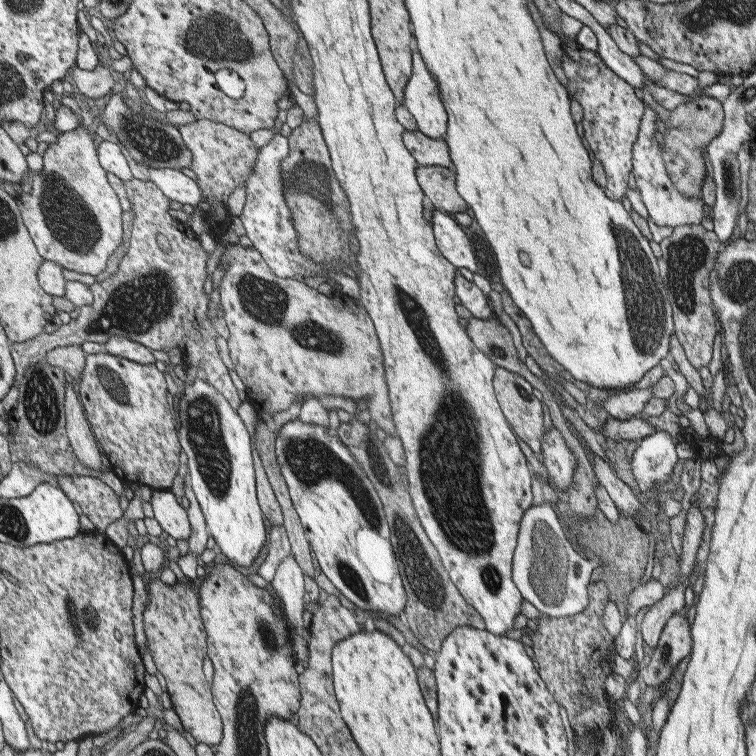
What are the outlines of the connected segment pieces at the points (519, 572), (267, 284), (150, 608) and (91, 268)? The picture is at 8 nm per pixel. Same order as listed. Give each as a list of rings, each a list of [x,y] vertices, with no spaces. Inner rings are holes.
[[[534,504],[522,514],[511,561],[511,578],[523,600],[530,602],[541,614],[553,618],[580,613],[588,605],[586,593],[589,574],[600,566],[598,559],[586,559],[577,546],[573,529],[563,532],[559,515],[549,504]]]
[[[241,245],[230,246],[239,249],[233,252],[233,262],[227,262],[224,267],[218,291],[222,320],[228,328],[226,342],[233,370],[239,376],[245,390],[246,401],[252,404],[257,419],[267,423],[271,416],[281,410],[287,410],[303,395],[319,399],[319,397],[344,397],[366,400],[366,409],[377,428],[387,437],[396,437],[391,420],[389,398],[386,390],[377,390],[375,384],[383,386],[383,366],[379,342],[375,338],[369,316],[363,310],[353,310],[351,300],[343,298],[327,298],[321,296],[315,289],[305,286],[303,281],[282,279],[274,275],[271,268],[257,250]]]
[[[160,578],[151,580],[147,593],[149,604],[143,613],[143,622],[149,648],[159,666],[157,670],[161,670],[165,678],[171,708],[184,730],[197,743],[211,746],[222,740],[223,722],[212,697],[213,662],[207,658],[205,650],[207,638],[201,618],[198,587],[178,582],[169,586]]]
[[[86,126],[60,133],[56,142],[49,144],[42,156],[43,170],[34,174],[30,195],[21,196],[24,223],[41,256],[69,270],[94,277],[108,267],[109,259],[124,241],[123,205],[110,183],[107,170],[101,164],[98,147],[98,139]]]

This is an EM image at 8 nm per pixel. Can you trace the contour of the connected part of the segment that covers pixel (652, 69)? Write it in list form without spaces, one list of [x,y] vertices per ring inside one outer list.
[[[643,55],[635,56],[633,60],[654,84],[684,95],[693,95],[698,90],[695,77],[665,69],[656,60]]]

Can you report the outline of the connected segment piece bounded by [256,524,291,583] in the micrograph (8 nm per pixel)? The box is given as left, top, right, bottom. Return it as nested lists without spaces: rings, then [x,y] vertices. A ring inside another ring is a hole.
[[[270,524],[268,536],[267,554],[256,574],[261,576],[265,582],[270,583],[279,563],[286,556],[290,556],[291,547],[282,525]]]

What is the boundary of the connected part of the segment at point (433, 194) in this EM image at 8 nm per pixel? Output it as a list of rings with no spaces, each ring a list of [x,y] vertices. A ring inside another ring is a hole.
[[[445,166],[416,168],[416,182],[424,190],[428,203],[446,213],[465,212],[468,206],[455,190],[454,171]]]

